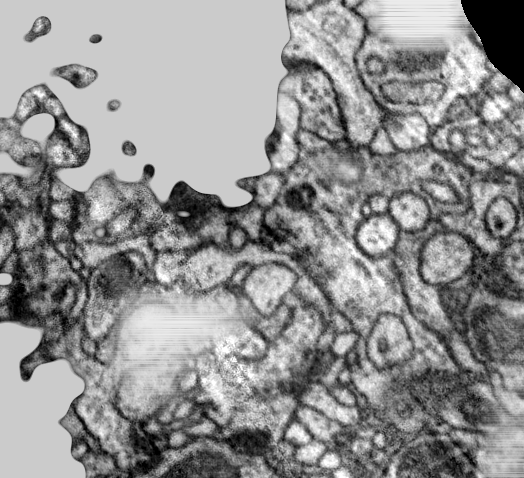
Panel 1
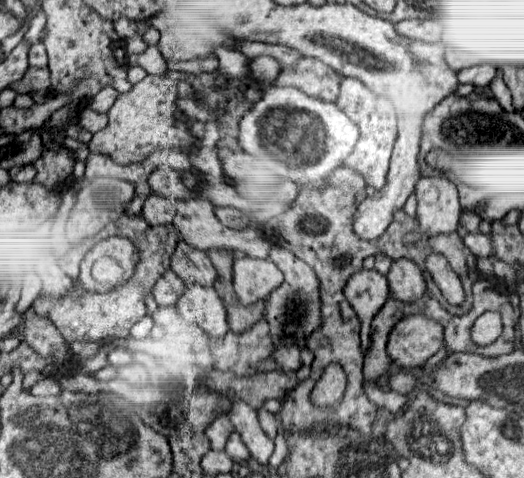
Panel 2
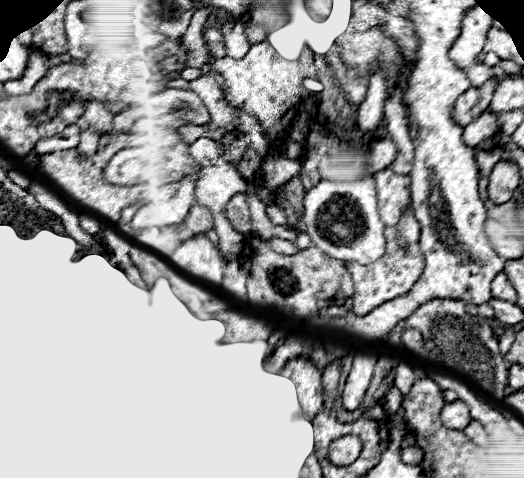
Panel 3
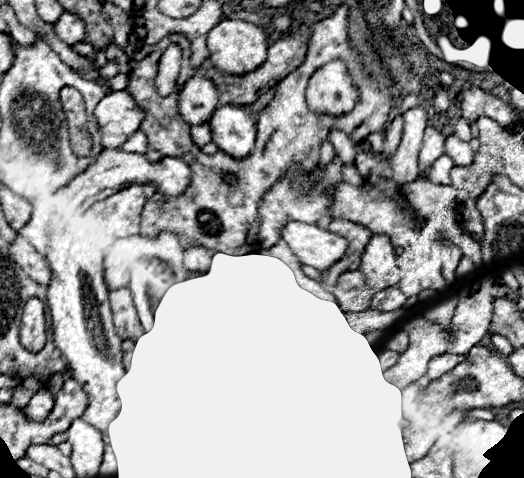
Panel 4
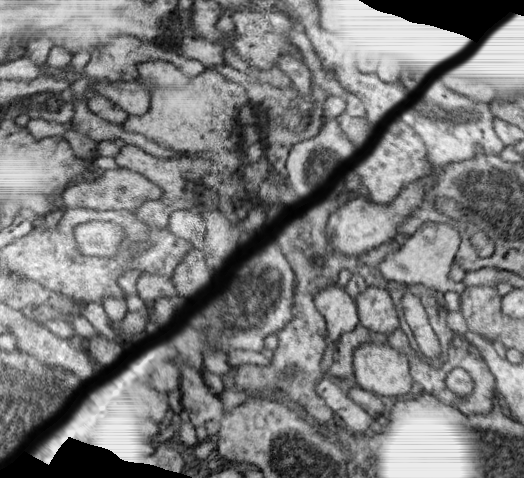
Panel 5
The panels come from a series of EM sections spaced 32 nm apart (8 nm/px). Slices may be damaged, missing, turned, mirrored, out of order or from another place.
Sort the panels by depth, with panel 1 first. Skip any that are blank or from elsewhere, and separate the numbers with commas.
1, 4, 2, 3, 5

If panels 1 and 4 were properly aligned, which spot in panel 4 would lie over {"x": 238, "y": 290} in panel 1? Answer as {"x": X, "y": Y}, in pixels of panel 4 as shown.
{"x": 332, "y": 274}

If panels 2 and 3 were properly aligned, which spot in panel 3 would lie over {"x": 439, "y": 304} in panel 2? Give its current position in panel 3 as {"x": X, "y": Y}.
{"x": 337, "y": 383}

